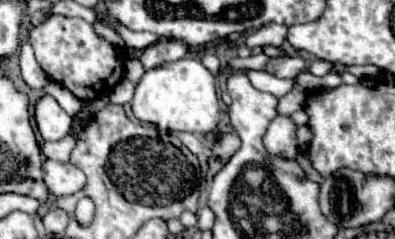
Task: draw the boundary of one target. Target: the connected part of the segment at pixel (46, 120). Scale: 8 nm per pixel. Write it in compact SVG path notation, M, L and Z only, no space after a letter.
M44 95L36 105L36 123L46 141L64 139L72 129L72 117L50 95Z

